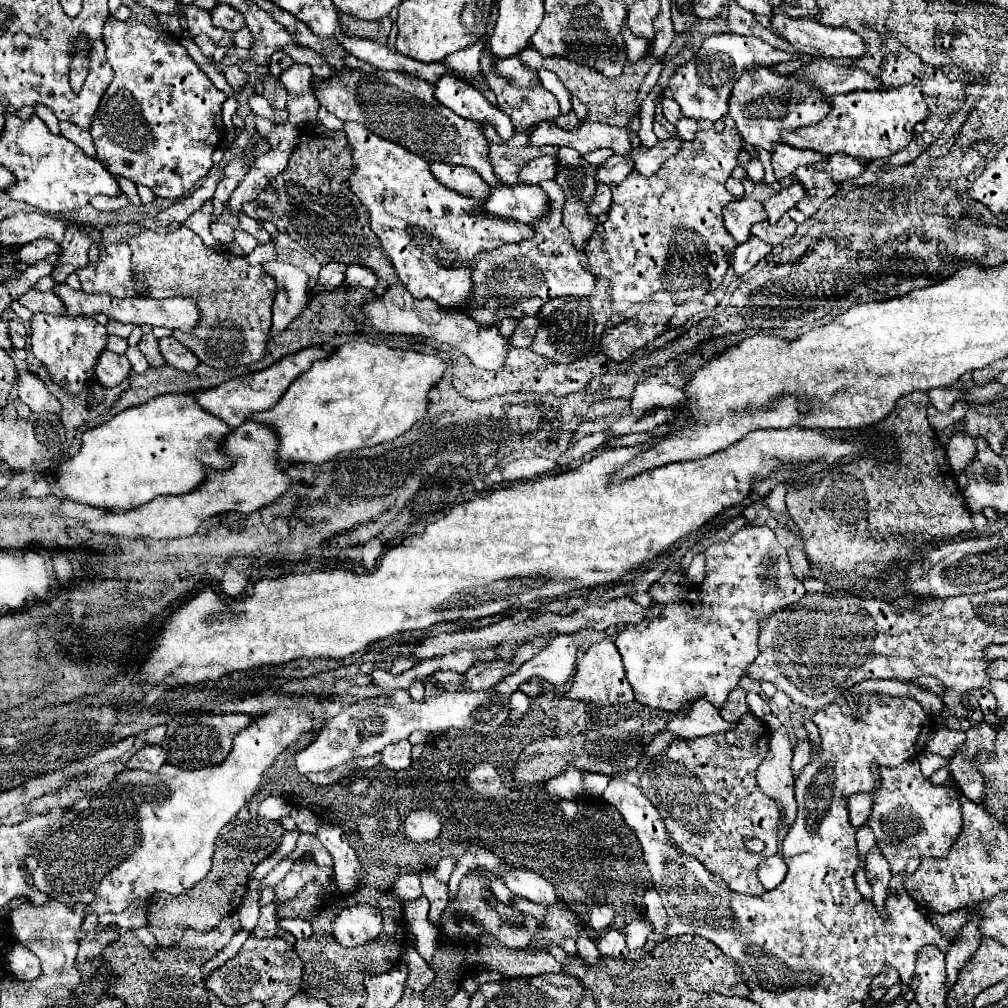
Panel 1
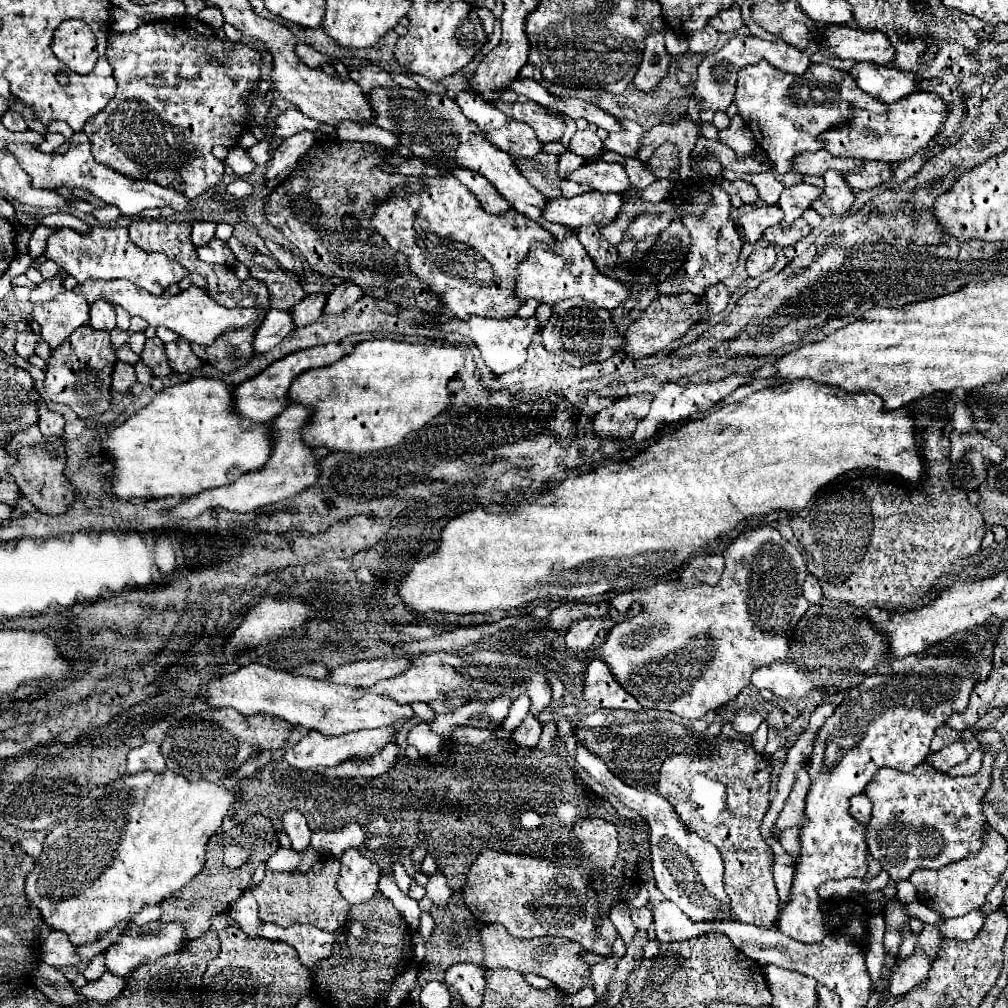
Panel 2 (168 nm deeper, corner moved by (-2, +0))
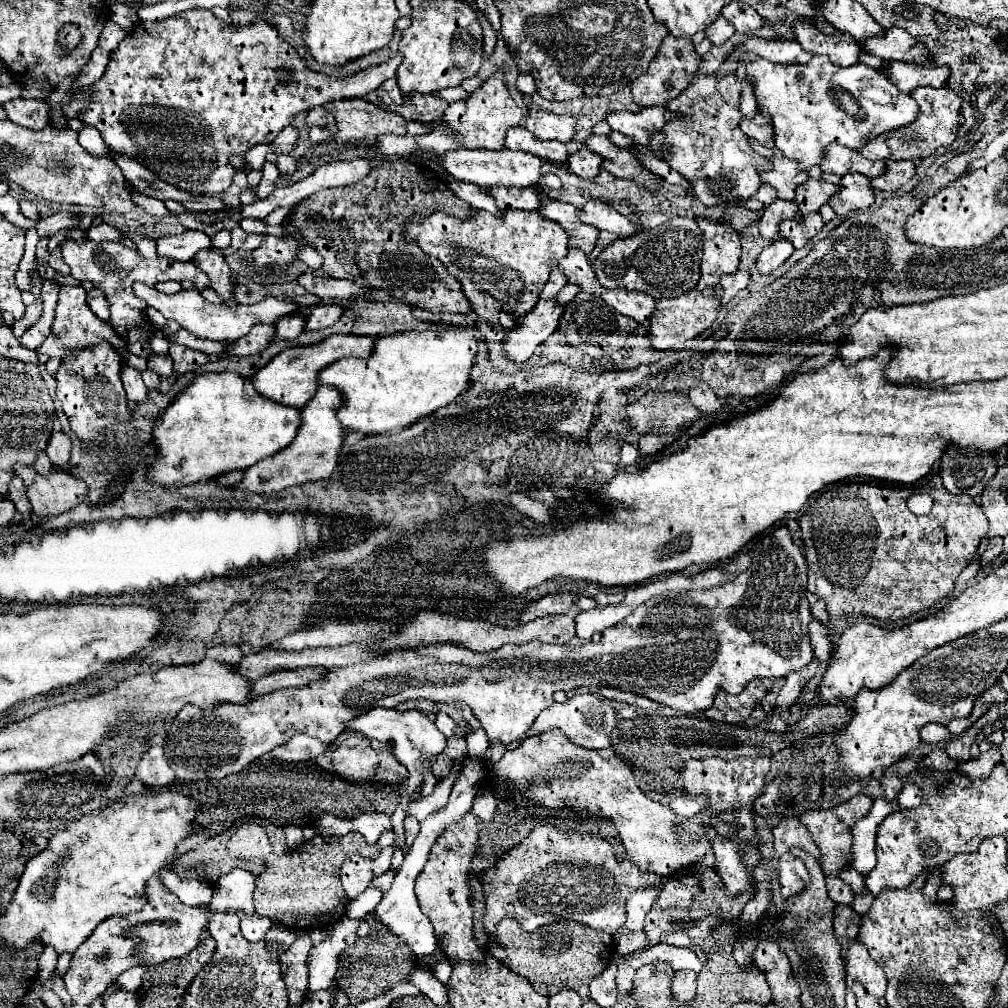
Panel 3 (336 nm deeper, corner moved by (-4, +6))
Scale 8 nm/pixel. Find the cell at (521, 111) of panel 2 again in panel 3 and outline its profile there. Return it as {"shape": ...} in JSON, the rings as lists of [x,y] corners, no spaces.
{"shape":[[[546,111],[526,113],[524,127],[538,137],[538,141],[562,141],[568,143],[574,137],[576,127],[576,115],[554,115]]]}

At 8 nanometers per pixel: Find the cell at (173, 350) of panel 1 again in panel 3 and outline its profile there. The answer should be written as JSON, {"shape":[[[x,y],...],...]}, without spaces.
{"shape":[[[176,343],[170,345],[170,357],[172,357],[172,361],[174,361],[174,371],[176,371],[176,375],[192,373],[192,371],[196,371],[198,367],[202,367],[202,365],[208,363],[208,355],[196,351],[196,349],[188,349],[188,347],[176,345]]]}

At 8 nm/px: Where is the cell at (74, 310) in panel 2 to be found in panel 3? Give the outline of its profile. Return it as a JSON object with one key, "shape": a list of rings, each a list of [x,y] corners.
{"shape":[[[62,285],[60,293],[58,293],[58,305],[56,305],[56,319],[52,325],[52,333],[48,335],[48,339],[36,349],[38,353],[44,353],[48,357],[56,357],[62,359],[68,349],[86,349],[90,345],[98,345],[98,341],[108,341],[114,351],[120,353],[120,357],[124,359],[124,355],[128,353],[126,341],[122,341],[116,331],[110,327],[108,321],[98,319],[90,307],[86,305],[86,291],[80,285]]]}

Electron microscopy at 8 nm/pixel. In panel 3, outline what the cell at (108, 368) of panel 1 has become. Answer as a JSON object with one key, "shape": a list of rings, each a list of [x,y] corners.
{"shape":[[[124,365],[124,369],[122,369],[122,383],[124,383],[126,395],[128,395],[130,401],[144,403],[148,399],[148,389],[146,389],[146,385],[144,385],[138,369]]]}

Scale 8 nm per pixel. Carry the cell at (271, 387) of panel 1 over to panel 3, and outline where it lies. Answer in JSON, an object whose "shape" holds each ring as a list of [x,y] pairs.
{"shape":[[[330,335],[328,339],[308,345],[308,347],[294,347],[278,353],[266,367],[258,369],[258,373],[252,377],[254,389],[262,393],[264,397],[288,405],[288,407],[304,407],[318,389],[318,371],[328,367],[330,363],[342,359],[342,357],[370,357],[374,349],[374,337],[356,337],[356,335]]]}

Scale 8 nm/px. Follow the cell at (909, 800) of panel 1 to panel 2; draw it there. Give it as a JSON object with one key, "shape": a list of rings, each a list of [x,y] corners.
{"shape":[[[988,753],[984,755],[980,771],[966,777],[948,777],[928,763],[916,765],[910,773],[884,767],[874,775],[864,791],[874,805],[872,819],[866,825],[866,843],[882,869],[890,873],[891,886],[882,890],[883,901],[863,904],[869,914],[881,912],[886,902],[896,896],[898,881],[907,880],[916,869],[940,869],[980,849],[980,837],[988,823],[982,811],[982,799],[990,785],[992,767],[994,755]]]}

